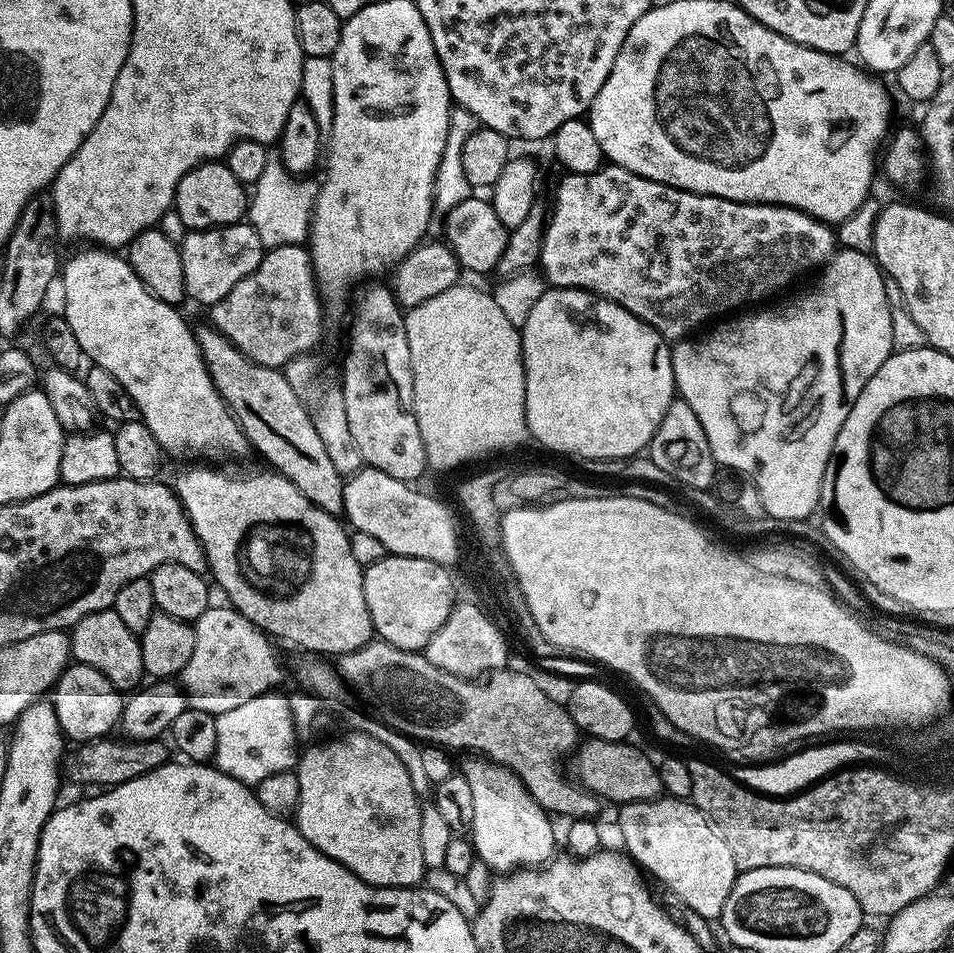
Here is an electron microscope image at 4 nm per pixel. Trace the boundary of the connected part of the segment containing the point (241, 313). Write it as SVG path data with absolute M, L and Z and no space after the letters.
M304 244L284 245L265 251L264 261L253 270L222 302L211 305L210 322L235 348L255 364L267 368L283 369L284 364L304 353L311 353L315 344L324 336L324 304L320 285L316 283L312 256Z

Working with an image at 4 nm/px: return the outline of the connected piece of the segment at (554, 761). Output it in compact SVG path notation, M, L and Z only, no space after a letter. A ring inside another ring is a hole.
M373 638L366 646L339 657L338 671L345 685L349 689L356 688L357 694L388 727L417 742L427 742L449 750L461 748L464 754L479 754L508 768L523 782L528 793L544 807L545 812L563 818L592 818L602 807L597 797L584 791L566 775L565 761L577 747L578 729L567 707L561 701L559 704L554 697L547 696L543 686L534 677L513 670L494 672L487 678L455 676L434 666L434 662L426 659L423 651L402 650L379 638Z

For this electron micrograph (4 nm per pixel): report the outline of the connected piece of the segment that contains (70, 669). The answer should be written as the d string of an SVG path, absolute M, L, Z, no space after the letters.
M69 663L54 685L50 702L58 714L60 730L72 742L103 740L112 727L121 723L125 697L98 670L85 664Z

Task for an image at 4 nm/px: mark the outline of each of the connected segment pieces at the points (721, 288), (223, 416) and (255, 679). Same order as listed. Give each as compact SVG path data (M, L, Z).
M609 163L607 166L602 166L597 172L591 172L590 174L578 174L577 172L568 172L564 174L564 177L556 184L556 197L552 200L552 208L550 204L550 211L546 216L546 227L544 230L544 241L542 242L542 254L540 255L539 267L542 269L542 275L551 287L554 288L581 288L587 292L592 293L594 296L600 297L601 300L613 300L618 306L622 306L626 310L630 310L630 314L634 314L642 322L646 322L652 327L660 336L664 337L665 340L669 342L675 342L677 340L683 340L685 338L691 337L693 333L697 330L703 329L704 323L707 320L715 321L717 318L727 317L729 314L735 313L737 310L735 308L740 308L743 304L752 304L748 306L760 306L765 303L764 300L767 296L772 296L775 292L780 292L783 288L788 288L792 283L795 282L799 276L804 276L807 274L811 268L819 269L821 266L828 263L832 259L834 253L837 251L838 245L836 245L836 236L831 227L827 224L823 224L821 220L815 220L810 214L806 214L802 210L797 208L787 208L786 206L778 206L777 204L743 204L742 202L734 202L733 200L727 200L726 198L718 198L717 196L703 196L697 192L687 192L681 188L675 188L674 186L666 186L662 182L654 182L650 178L642 178L638 174L634 174L630 170L625 168L619 168L618 165L614 163Z
M84 246L81 248L84 249L81 252L74 253L69 260L67 257L62 264L62 284L64 280L63 318L66 322L70 322L70 330L74 330L74 335L78 337L82 350L86 350L86 354L91 358L93 365L97 368L110 370L110 374L114 374L114 378L118 378L118 382L122 382L122 386L126 386L130 398L134 398L134 402L140 407L140 419L144 421L144 425L148 427L150 434L154 434L154 438L160 443L165 453L169 457L209 456L212 459L209 461L216 462L219 461L216 460L219 456L244 456L247 452L250 452L248 439L244 436L242 429L240 429L240 423L236 421L235 416L232 415L232 411L228 409L227 402L222 398L220 391L216 389L208 373L208 366L204 361L204 355L200 353L200 344L196 341L193 325L188 325L180 317L181 309L162 302L154 293L149 292L138 278L138 274L134 274L134 270L128 265L128 261L123 255L99 246Z
M209 605L194 621L194 630L193 657L180 675L191 707L217 717L278 686L282 664L275 643L231 605Z

